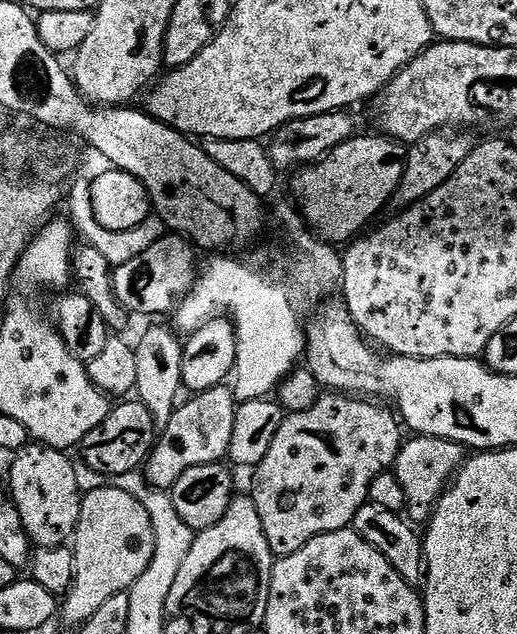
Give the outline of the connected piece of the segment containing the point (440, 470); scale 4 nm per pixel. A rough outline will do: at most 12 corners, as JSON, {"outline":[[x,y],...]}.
{"outline":[[414,435],[395,465],[408,519],[424,525],[467,459],[461,445]]}

